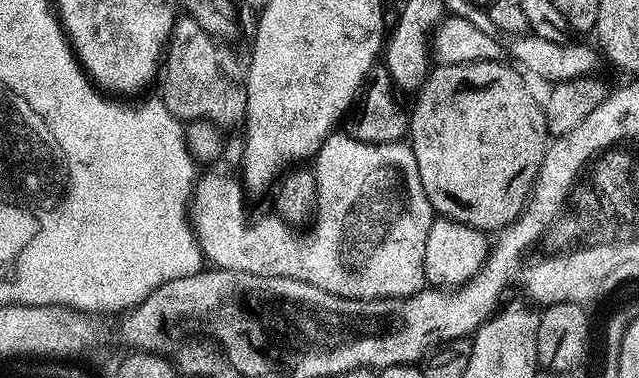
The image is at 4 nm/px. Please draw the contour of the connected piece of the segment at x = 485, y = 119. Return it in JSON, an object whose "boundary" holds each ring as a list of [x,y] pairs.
{"boundary":[[[474,60],[464,64],[439,64],[432,67],[428,71],[427,79],[417,89],[417,95],[414,97],[414,99],[416,98],[415,109],[412,107],[409,112],[409,143],[417,158],[417,170],[421,174],[421,186],[425,186],[425,194],[429,198],[432,208],[440,217],[456,220],[465,226],[473,226],[488,234],[495,234],[506,228],[523,211],[523,207],[527,205],[527,198],[535,186],[537,174],[541,170],[541,162],[549,147],[542,103],[538,99],[535,101],[530,86],[523,81],[524,73],[518,67],[512,66],[513,68],[510,68],[509,65],[503,63],[499,60]]]}

